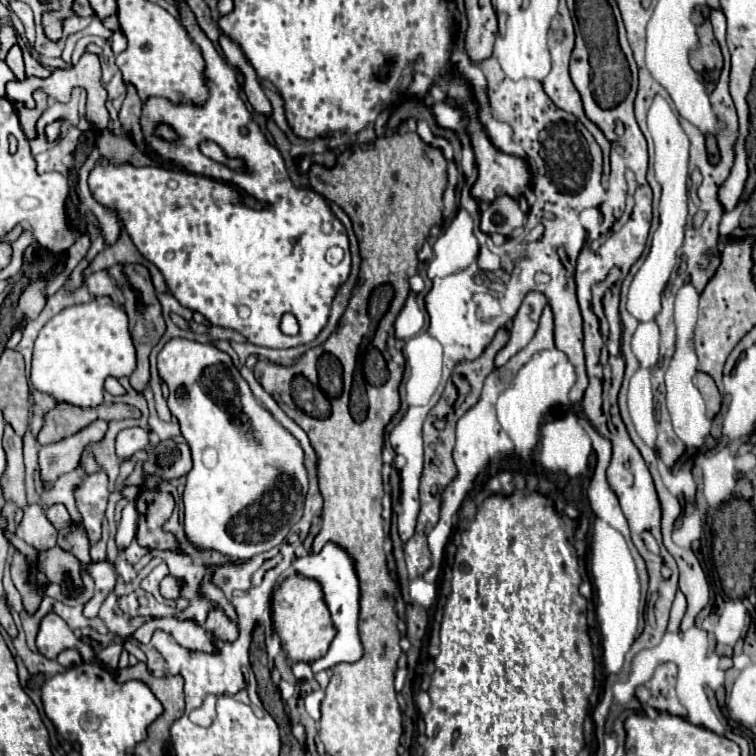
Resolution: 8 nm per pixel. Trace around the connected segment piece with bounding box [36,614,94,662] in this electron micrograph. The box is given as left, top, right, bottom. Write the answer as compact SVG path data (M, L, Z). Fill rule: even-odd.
M46 614L40 620L36 634L36 648L48 660L56 660L56 656L66 648L80 648L80 654L86 662L94 658L92 648L88 644L82 644L58 614Z

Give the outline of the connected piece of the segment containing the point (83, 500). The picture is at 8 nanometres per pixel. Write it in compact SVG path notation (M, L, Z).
M94 472L88 474L86 480L74 488L74 498L76 498L76 508L80 512L80 526L86 530L86 536L90 540L90 546L94 546L100 536L100 524L106 512L106 502L108 502L108 476L104 472Z

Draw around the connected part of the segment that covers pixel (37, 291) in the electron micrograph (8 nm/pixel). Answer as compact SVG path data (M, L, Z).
M36 280L32 282L20 296L20 310L30 318L38 318L38 314L42 312L44 304L46 304L46 296L44 296L44 280Z

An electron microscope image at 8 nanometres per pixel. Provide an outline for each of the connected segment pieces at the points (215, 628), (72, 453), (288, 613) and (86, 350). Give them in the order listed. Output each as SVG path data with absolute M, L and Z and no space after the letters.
M220 608L210 610L208 620L206 620L206 630L212 630L220 640L230 642L236 640L236 626L232 624L232 620L228 616L224 616L224 612Z
M96 420L90 426L86 426L84 430L60 440L60 442L42 446L38 452L38 468L40 468L40 480L42 480L44 488L50 490L58 476L74 470L80 460L82 448L86 444L102 440L104 432L106 432L106 422Z
M300 574L288 576L274 592L272 616L282 648L286 650L292 662L312 664L328 652L330 642L336 636L336 628L332 626L332 618L328 614L328 606L324 606L324 594L320 594L320 582L312 582L312 578L304 578Z
M100 296L88 304L68 306L46 322L34 344L30 380L36 390L50 392L58 402L70 402L74 406L98 406L102 404L104 396L104 380L108 376L130 376L134 368L136 350L128 332L128 316L124 314L124 308L116 306L108 296Z

